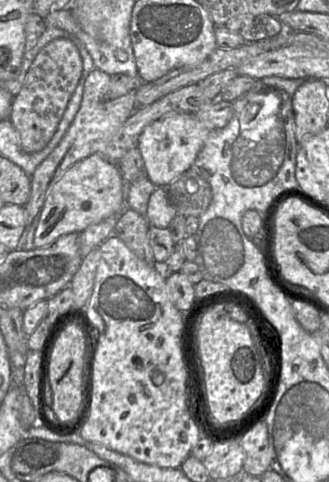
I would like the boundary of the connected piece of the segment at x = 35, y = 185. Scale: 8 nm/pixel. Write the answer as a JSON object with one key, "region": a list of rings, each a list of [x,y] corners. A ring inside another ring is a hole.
{"region":[[[94,68],[87,74],[82,75],[78,89],[81,93],[78,110],[69,122],[57,146],[30,176],[31,193],[29,200],[23,206],[26,226],[19,239],[16,250],[34,249],[34,232],[45,197],[51,186],[57,182],[73,164],[88,157],[91,153],[103,151],[105,144],[121,129],[123,124],[136,109],[134,90],[126,89],[123,84],[114,80],[111,75],[98,69]]]}

